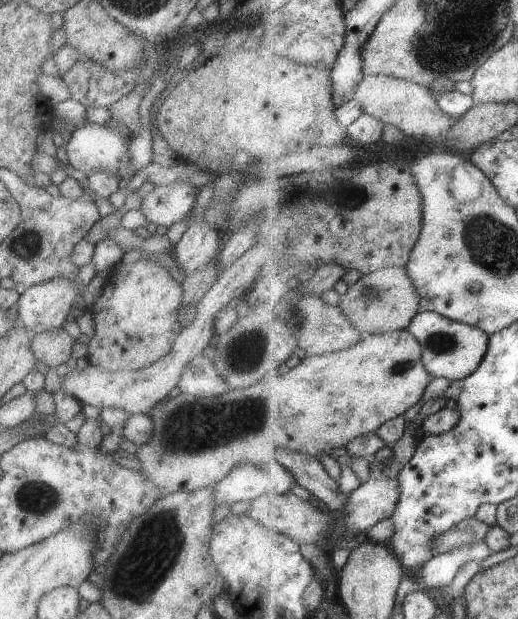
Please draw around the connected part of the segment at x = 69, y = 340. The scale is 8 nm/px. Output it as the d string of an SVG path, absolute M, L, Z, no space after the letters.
M61 326L33 334L31 347L38 363L45 363L51 368L69 361L75 342L76 339Z

